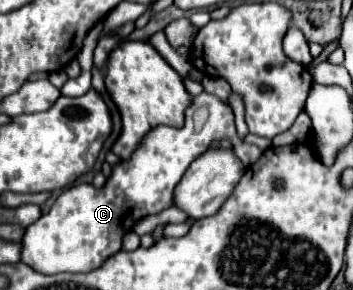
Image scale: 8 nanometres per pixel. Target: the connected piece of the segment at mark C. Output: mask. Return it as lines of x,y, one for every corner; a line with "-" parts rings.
204,92
204,94
196,96
192,106
188,108
184,128
178,130
178,128
170,128
170,126
158,126
158,128
150,130
146,134
146,138
142,140
142,144
138,146
136,154
128,162
120,162
118,166
114,166
112,176
102,190
96,190
92,184
74,184
72,188
64,190
52,204
50,212
26,228
24,238
22,238
22,262
42,274
56,274
56,272
86,274
86,272
96,270
98,266
102,266
104,260
108,260
112,254
120,252
122,236
132,230
132,224
136,220
140,220
146,214
156,214
156,212
172,206
174,186
180,182
180,178
184,176
190,162
194,158
198,158
200,154
204,154
206,146
210,146
210,142
220,140
220,138
232,140
236,156
246,167
254,164
262,155
259,147
245,143
236,136
232,110
226,104
222,104
216,96

